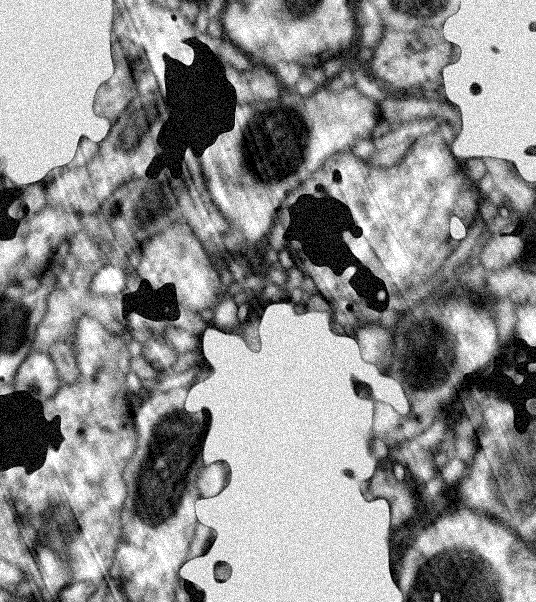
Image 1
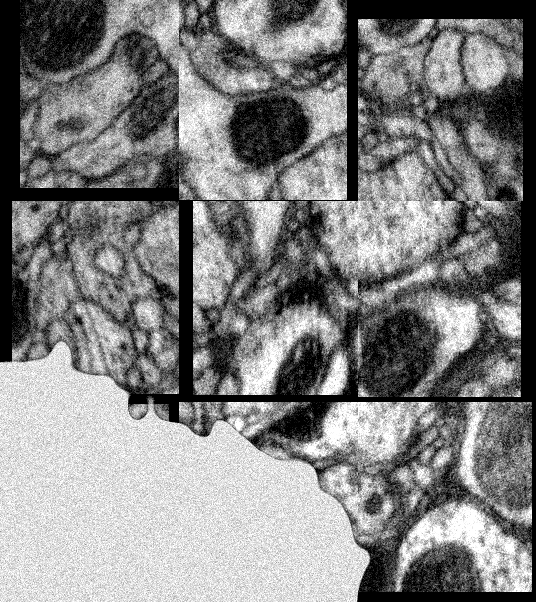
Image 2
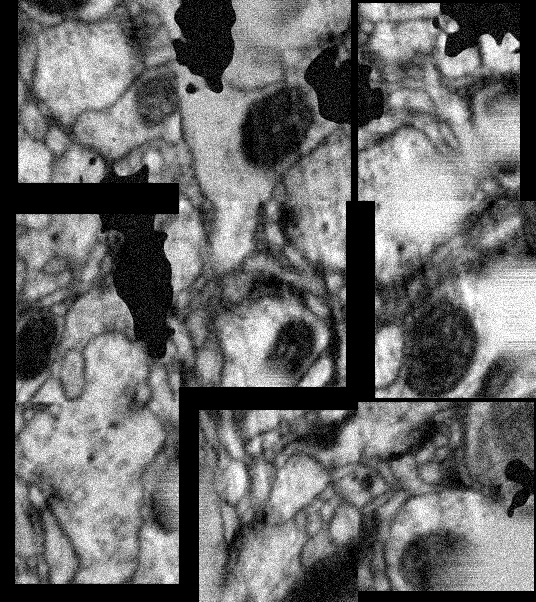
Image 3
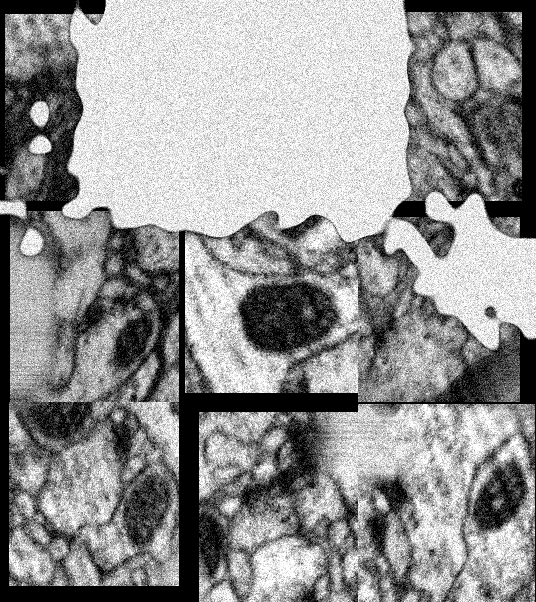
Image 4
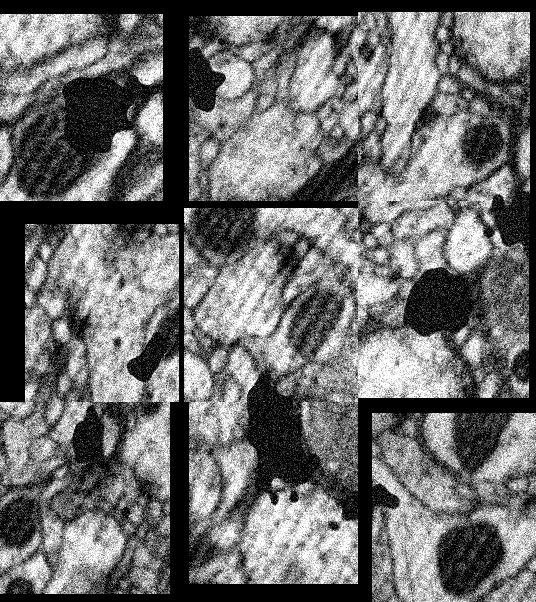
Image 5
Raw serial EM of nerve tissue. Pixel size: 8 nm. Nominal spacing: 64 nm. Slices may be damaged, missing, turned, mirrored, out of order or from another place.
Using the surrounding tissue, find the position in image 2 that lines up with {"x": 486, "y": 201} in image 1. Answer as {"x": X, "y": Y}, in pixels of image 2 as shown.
{"x": 470, "y": 217}

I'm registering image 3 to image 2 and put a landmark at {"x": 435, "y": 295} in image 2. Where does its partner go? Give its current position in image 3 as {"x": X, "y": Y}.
{"x": 462, "y": 289}

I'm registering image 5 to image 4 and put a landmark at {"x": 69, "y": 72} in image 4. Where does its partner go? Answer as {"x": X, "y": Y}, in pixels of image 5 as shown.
{"x": 23, "y": 79}

